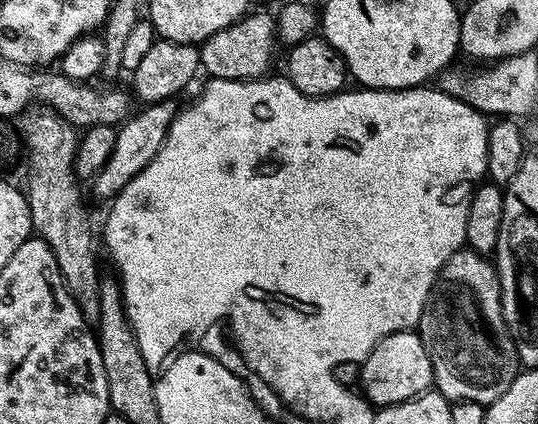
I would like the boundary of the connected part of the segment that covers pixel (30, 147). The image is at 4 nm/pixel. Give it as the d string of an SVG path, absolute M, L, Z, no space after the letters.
M35 106L27 108L21 116L17 117L16 127L24 152L30 155L30 177L24 183L26 201L30 207L30 217L34 223L34 232L43 242L50 247L56 258L56 266L60 266L60 274L80 310L84 314L86 323L97 325L100 318L100 294L98 285L98 256L94 253L94 232L90 229L90 220L82 206L82 192L78 189L79 177L74 170L74 159L78 153L79 133L60 114L53 112L51 108Z

